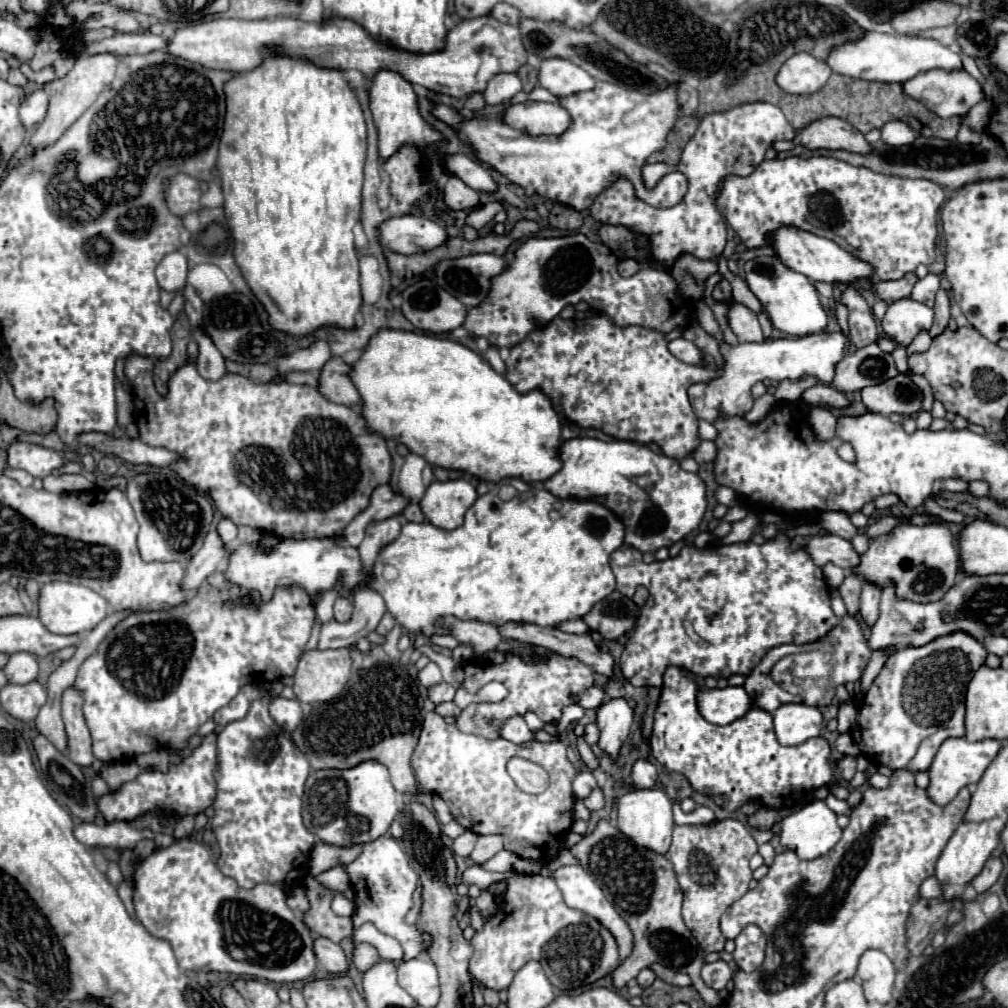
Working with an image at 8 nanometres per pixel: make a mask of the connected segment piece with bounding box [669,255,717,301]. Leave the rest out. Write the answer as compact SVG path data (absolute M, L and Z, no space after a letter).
M681 255L681 259L677 259L673 271L669 271L669 273L681 283L681 293L687 299L699 301L699 299L703 299L707 277L717 273L717 263L699 261L699 259L693 259L691 255Z

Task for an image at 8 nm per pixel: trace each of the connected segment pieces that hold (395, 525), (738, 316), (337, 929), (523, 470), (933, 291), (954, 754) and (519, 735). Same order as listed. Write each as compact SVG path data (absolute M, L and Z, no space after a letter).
M397 515L381 519L381 521L371 521L365 529L365 539L359 545L361 559L365 559L365 567L373 565L373 559L377 557L377 551L385 545L391 543L401 531L401 521Z
M733 303L729 309L729 325L737 335L739 343L761 343L765 341L757 315L741 303Z
M307 875L301 885L305 887L309 895L311 909L305 913L305 925L313 931L317 937L327 937L335 943L341 943L343 939L351 939L353 935L353 919L341 917L331 911L331 899L333 893L319 885L311 875Z
M383 329L375 337L371 337L371 341L369 341L367 349L363 351L361 359L353 365L353 383L357 383L357 389L361 391L361 399L365 399L363 415L365 415L365 421L369 423L369 429L381 433L385 439L395 439L395 441L407 445L409 451L421 455L431 465L437 465L437 467L443 467L443 469L467 471L467 473L477 475L479 479L483 479L487 483L499 483L505 477L519 477L525 483L541 483L541 481L547 481L549 477L553 477L563 465L561 455L559 455L559 449L561 449L561 419L559 419L559 413L553 407L551 397L547 397L541 389L533 389L529 393L519 393L481 355L477 355L475 351L467 349L461 343L455 343L455 341L449 341L449 339L439 339L439 337L425 335L425 333Z
M929 273L927 277L923 277L923 279L919 279L919 281L917 281L917 285L915 285L915 289L913 289L911 299L921 301L921 303L925 303L925 305L929 305L929 307L931 307L939 289L941 289L941 279L939 279L939 275Z
M947 739L939 747L939 751L937 751L937 755L935 755L935 759L933 759L931 767L929 767L929 779L931 779L931 783L927 787L927 795L937 805L951 803L955 799L955 795L959 793L961 787L975 785L981 779L983 771L995 759L995 755L999 753L999 749L1001 749L1001 743L997 739L983 739L983 741L975 741L975 743L969 743L967 739Z
M515 715L515 717L509 717L501 723L499 727L499 735L503 739L509 739L513 743L525 743L525 741L531 741L533 739L533 733L531 729L527 727L525 719L521 715Z

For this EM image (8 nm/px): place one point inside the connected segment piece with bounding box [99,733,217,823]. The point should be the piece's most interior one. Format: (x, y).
(188, 788)

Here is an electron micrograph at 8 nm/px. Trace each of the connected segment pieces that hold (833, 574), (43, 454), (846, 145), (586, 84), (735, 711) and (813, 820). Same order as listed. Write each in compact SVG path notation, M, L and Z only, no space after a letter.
M827 563L823 567L823 573L825 573L825 579L831 587L837 587L841 583L841 579L845 579L845 575L847 575L847 571L841 571L841 567L835 567L833 563Z
M15 441L9 447L9 467L25 469L33 477L43 479L51 475L53 469L59 469L61 465L63 465L63 459L53 449L31 445L31 443L21 443L21 441Z
M823 117L809 123L809 127L797 131L797 137L793 139L793 143L803 145L811 151L845 149L861 155L867 155L873 151L873 147L865 141L865 135L859 129L855 129L855 125L839 117Z
M545 59L539 69L539 85L557 97L591 91L595 83L597 81L587 71L581 71L581 67L567 59Z
M725 687L725 689L709 689L701 691L699 707L701 715L715 725L731 723L751 711L753 697L745 691L745 687Z
M815 799L781 821L781 845L793 849L801 859L829 853L841 839L837 813L825 801Z

